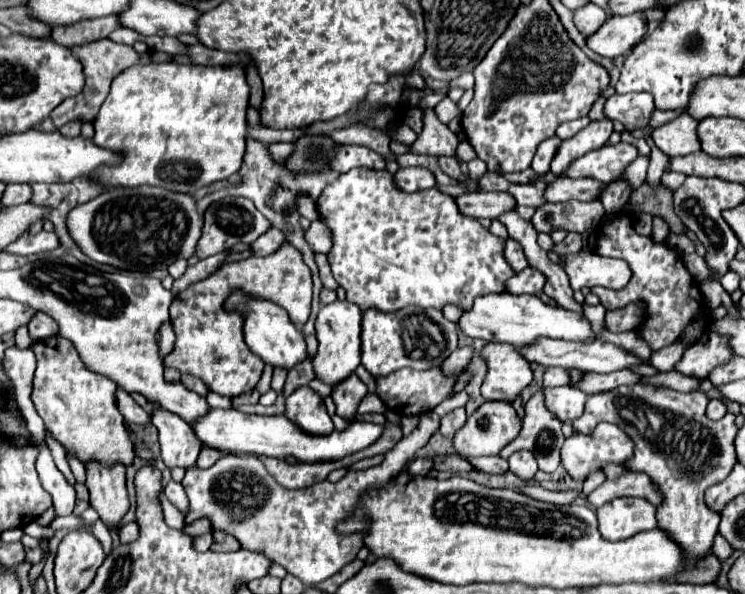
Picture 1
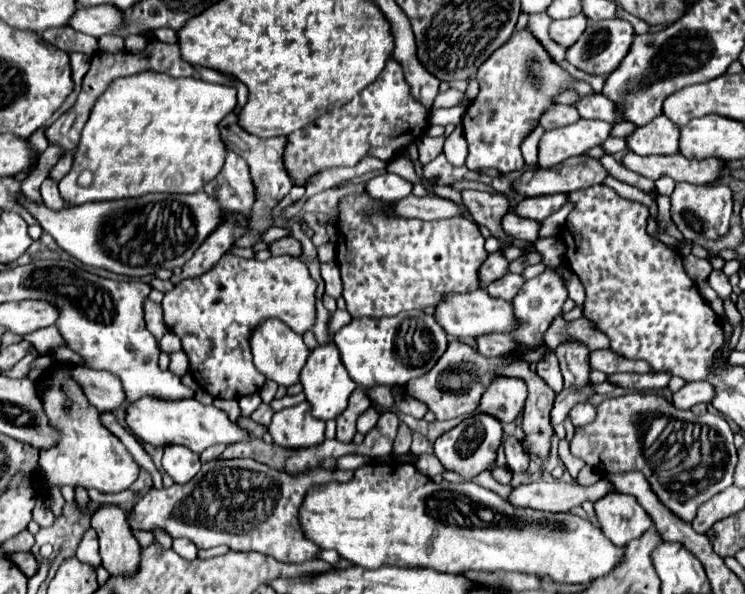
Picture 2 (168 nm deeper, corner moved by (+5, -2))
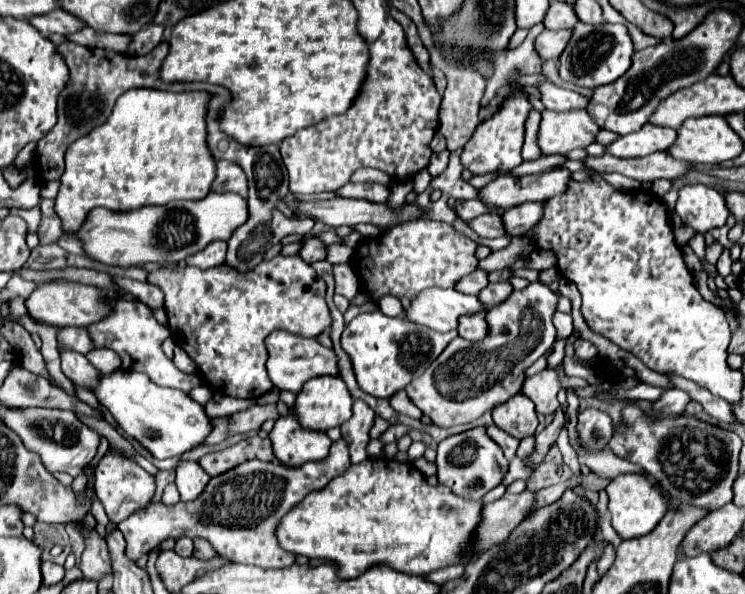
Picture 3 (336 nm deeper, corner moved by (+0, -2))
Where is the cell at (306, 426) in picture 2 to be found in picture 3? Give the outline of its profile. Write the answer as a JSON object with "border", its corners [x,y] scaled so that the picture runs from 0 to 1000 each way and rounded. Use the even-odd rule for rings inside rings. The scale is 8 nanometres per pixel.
{"border":[[[397,700],[373,704],[368,724],[362,727],[362,741],[370,774],[384,785],[403,785],[416,774],[432,774],[446,747],[438,727],[405,721]]]}

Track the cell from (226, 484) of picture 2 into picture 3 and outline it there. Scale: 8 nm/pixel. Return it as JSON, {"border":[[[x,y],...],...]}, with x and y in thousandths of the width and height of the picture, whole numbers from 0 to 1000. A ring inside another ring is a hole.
{"border":[[[451,741],[435,774],[413,778],[400,788],[379,785],[376,778],[330,774],[301,798],[285,801],[263,842],[239,845],[234,852],[204,845],[199,855],[188,855],[164,875],[158,889],[169,902],[169,929],[177,943],[199,933],[223,906],[239,909],[242,902],[252,902],[279,909],[295,936],[303,936],[311,946],[338,949],[349,956],[384,956],[397,949],[397,933],[384,929],[373,916],[370,889],[379,869],[392,859],[395,848],[400,848],[413,828],[435,822],[440,808],[462,798],[467,788],[470,764],[462,741]]]}

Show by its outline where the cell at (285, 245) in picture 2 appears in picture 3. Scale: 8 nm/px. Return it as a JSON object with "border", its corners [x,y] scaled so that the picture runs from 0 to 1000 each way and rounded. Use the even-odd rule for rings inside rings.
{"border":[[[405,401],[405,418],[403,418],[403,434],[411,438],[413,444],[438,434],[438,414],[427,401]]]}

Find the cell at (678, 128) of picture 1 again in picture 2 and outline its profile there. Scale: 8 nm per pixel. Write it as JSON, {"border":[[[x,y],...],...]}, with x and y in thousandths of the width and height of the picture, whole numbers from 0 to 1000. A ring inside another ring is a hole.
{"border":[[[882,195],[874,209],[852,215],[842,232],[842,249],[858,263],[871,259],[909,259],[911,215],[893,195]]]}

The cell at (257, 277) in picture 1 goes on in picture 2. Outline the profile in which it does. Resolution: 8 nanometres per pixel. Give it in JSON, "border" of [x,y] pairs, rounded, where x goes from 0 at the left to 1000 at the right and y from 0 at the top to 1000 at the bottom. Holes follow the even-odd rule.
{"border":[[[302,428],[289,451],[264,468],[251,468],[235,475],[232,488],[221,492],[219,502],[219,539],[221,549],[238,562],[246,576],[246,593],[254,603],[254,626],[264,646],[278,657],[286,670],[310,670],[321,673],[323,667],[342,663],[356,646],[356,633],[340,616],[334,569],[342,552],[358,535],[374,535],[393,559],[409,562],[420,552],[423,542],[423,471],[415,465],[415,455],[404,434],[396,431],[364,431],[356,441],[329,438],[315,428]]]}

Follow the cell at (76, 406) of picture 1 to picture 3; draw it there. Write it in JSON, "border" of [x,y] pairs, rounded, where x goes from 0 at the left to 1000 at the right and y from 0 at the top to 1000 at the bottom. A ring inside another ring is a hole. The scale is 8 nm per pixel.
{"border":[[[148,758],[134,774],[134,781],[129,785],[129,815],[126,815],[126,822],[129,822],[129,835],[140,848],[145,875],[150,882],[158,882],[161,875],[166,875],[177,862],[199,852],[199,845],[207,835],[207,805],[196,791],[191,791],[185,781],[180,781],[174,771],[166,771],[164,764]]]}

